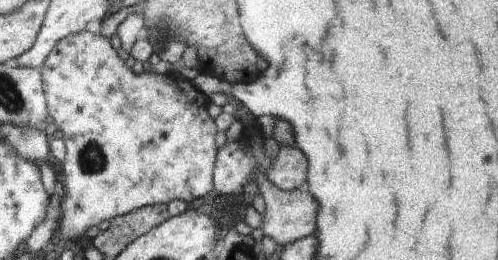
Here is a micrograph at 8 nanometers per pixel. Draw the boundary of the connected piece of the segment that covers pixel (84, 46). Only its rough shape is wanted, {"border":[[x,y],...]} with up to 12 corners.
{"border":[[99,32],[41,67],[64,242],[210,194],[216,126]]}

